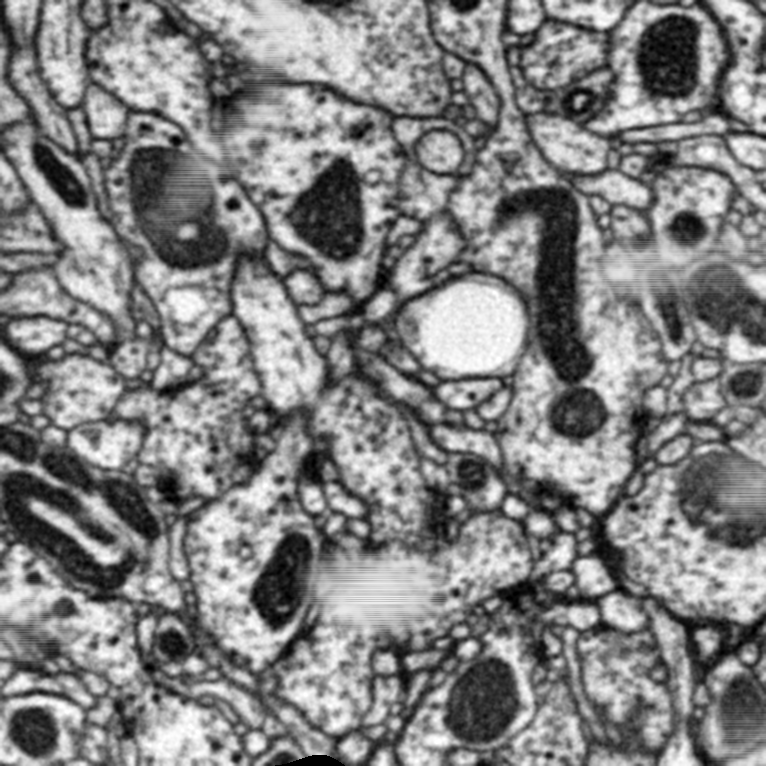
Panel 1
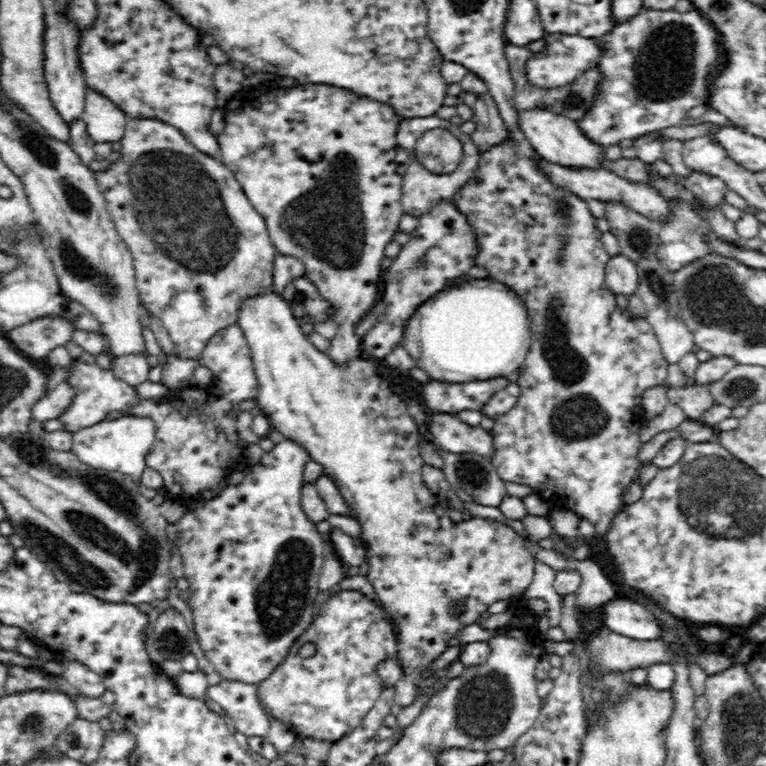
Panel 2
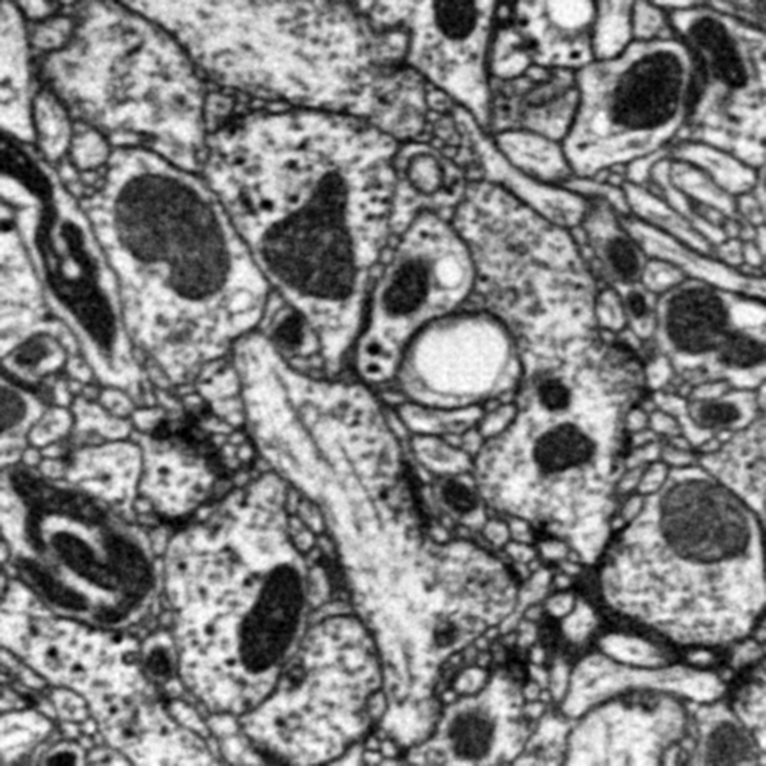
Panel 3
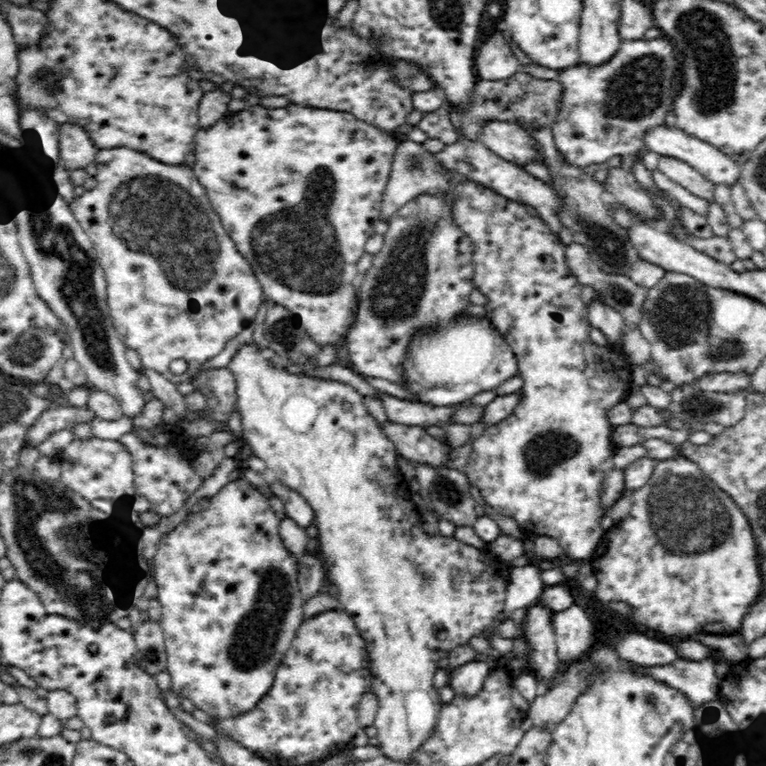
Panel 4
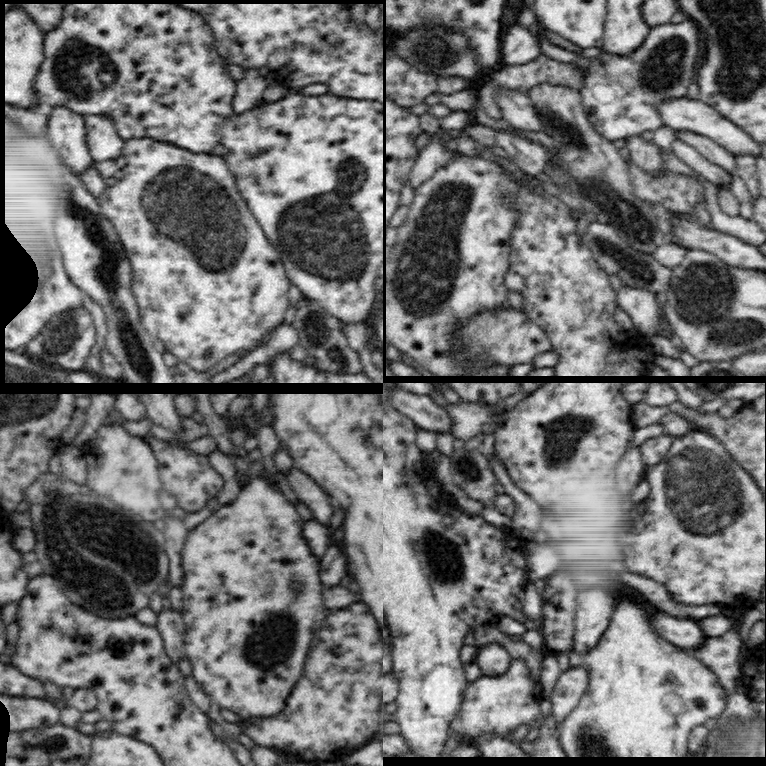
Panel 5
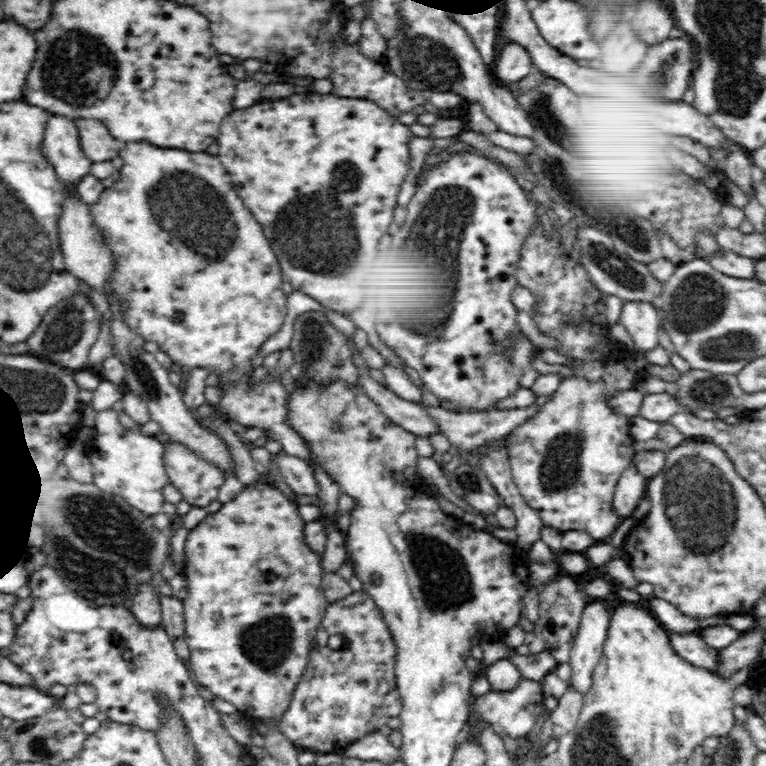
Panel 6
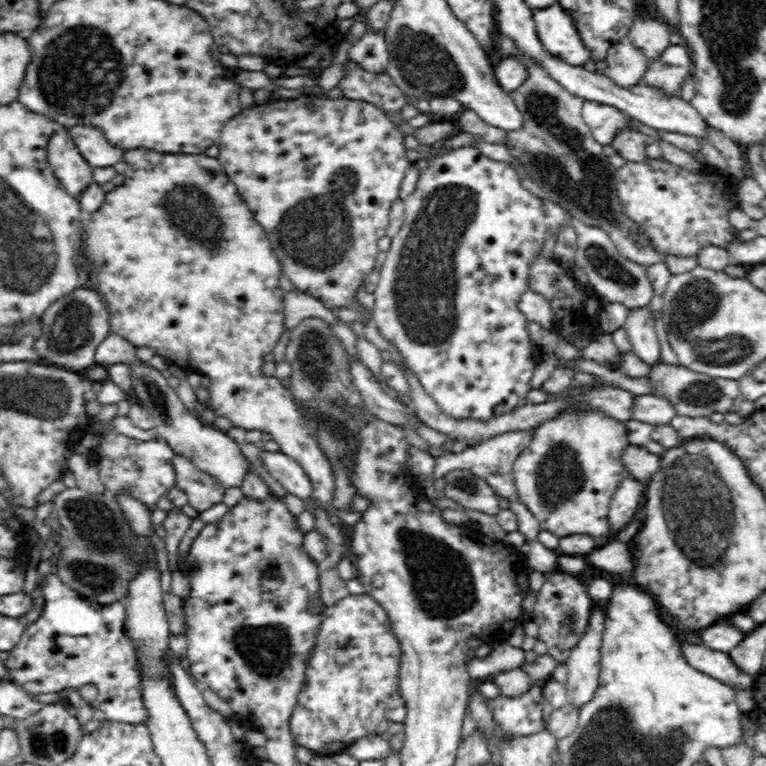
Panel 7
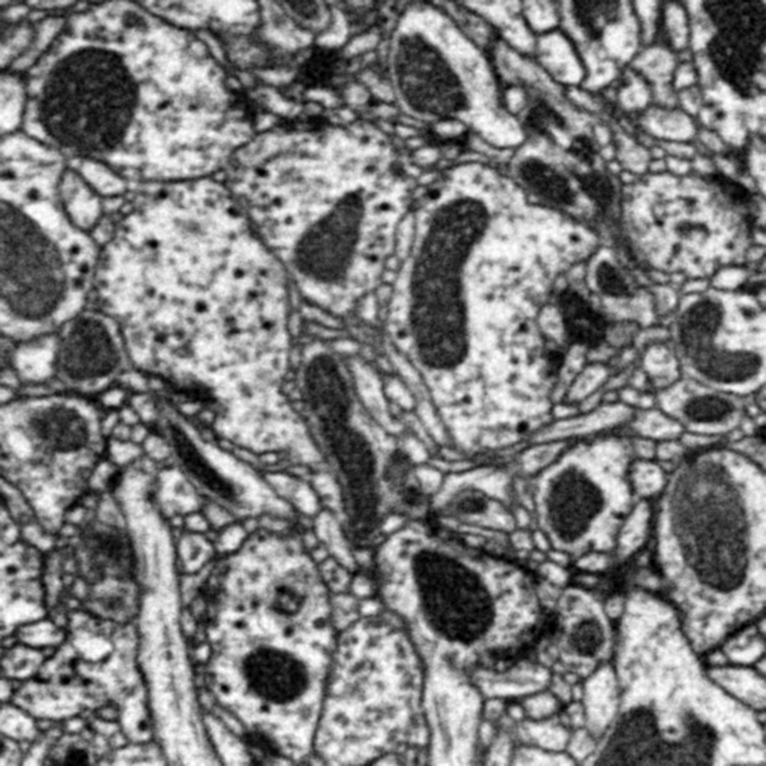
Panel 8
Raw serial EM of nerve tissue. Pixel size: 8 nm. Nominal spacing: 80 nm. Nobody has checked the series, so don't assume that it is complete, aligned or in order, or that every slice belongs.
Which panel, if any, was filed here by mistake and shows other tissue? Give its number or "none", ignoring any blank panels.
none

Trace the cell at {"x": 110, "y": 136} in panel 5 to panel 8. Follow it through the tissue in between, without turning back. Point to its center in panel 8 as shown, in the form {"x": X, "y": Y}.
{"x": 101, "y": 178}

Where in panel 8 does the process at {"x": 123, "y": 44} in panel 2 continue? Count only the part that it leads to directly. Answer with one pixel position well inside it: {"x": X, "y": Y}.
{"x": 120, "y": 85}

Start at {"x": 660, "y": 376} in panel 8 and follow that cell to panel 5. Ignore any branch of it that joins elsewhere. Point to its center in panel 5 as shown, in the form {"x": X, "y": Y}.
{"x": 641, "y": 305}

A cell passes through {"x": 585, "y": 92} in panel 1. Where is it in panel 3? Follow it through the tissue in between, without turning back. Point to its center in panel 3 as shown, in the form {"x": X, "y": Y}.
{"x": 553, "y": 120}

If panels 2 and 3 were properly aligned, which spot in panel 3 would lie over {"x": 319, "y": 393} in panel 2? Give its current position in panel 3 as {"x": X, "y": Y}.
{"x": 305, "y": 416}

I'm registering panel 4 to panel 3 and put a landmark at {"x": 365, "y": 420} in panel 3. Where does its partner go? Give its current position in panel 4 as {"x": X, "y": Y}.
{"x": 356, "y": 414}

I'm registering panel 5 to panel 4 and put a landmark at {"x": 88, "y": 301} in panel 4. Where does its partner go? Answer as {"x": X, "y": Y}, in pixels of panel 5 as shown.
{"x": 116, "y": 287}

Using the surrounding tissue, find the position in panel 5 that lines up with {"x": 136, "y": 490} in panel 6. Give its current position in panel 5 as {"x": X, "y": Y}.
{"x": 135, "y": 500}

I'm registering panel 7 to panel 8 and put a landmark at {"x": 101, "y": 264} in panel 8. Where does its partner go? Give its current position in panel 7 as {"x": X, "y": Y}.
{"x": 92, "y": 240}

